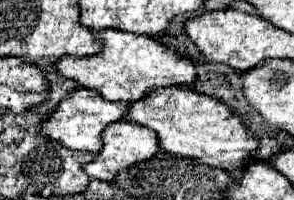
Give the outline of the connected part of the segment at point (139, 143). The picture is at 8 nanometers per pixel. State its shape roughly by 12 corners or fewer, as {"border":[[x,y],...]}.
{"border":[[115,123],[85,165],[91,179],[113,183],[119,171],[159,153],[157,135]]}

